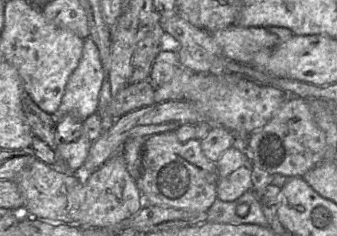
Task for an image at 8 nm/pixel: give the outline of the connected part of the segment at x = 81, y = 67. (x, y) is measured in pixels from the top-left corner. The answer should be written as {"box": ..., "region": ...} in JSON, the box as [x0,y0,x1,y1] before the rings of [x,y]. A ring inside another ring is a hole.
{"box":[55,37,106,122],"region":[[[91,37],[84,40],[79,64],[70,75],[55,120],[70,115],[84,122],[91,114],[99,112],[99,95],[106,75],[99,49]]]}

